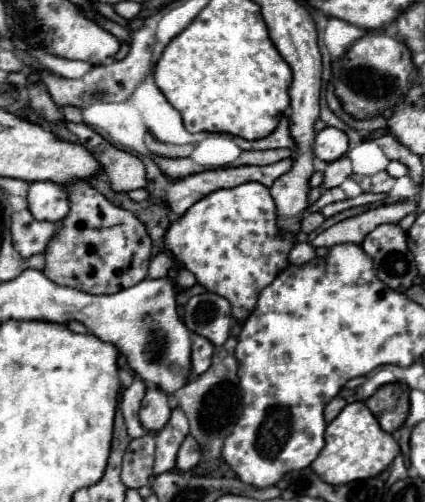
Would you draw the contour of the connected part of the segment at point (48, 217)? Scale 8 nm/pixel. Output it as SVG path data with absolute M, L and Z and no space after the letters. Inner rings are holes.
M32 183L28 191L28 209L36 221L62 221L68 213L68 195L58 183Z

